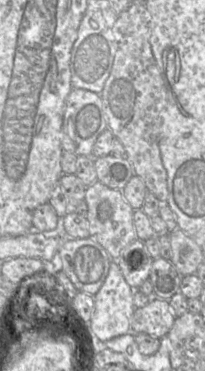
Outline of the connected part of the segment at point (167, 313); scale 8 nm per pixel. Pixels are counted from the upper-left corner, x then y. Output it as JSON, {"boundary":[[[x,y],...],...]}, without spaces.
{"boundary":[[[151,298],[146,306],[135,309],[131,321],[131,332],[145,333],[161,339],[167,336],[175,319],[169,300]]]}

